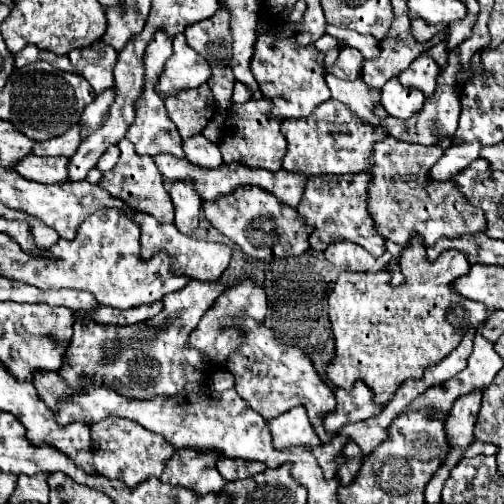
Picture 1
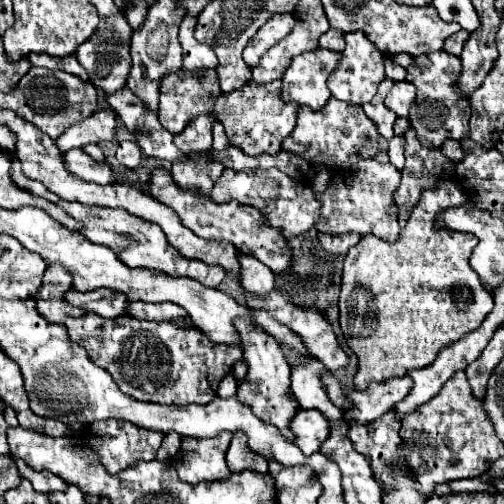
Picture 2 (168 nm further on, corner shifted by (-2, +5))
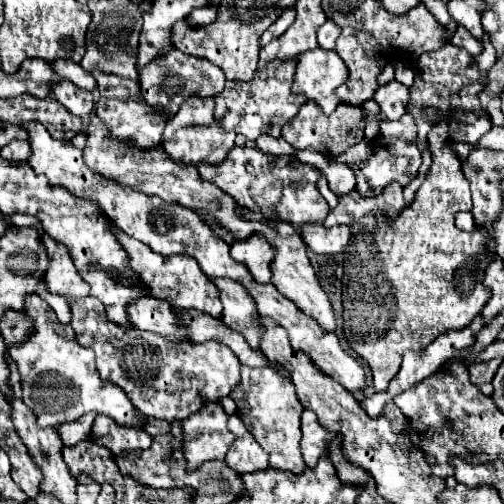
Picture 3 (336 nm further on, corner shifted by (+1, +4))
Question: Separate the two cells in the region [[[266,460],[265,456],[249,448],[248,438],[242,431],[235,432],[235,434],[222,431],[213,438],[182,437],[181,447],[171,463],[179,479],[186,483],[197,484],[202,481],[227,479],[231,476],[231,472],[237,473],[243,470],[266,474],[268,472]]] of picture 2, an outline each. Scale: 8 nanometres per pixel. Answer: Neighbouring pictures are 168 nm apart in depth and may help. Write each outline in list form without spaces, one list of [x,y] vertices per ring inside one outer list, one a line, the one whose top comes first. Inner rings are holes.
[[[227,431],[213,438],[182,437],[181,447],[171,461],[179,479],[197,484],[231,476],[226,453],[232,438],[233,434]]]
[[[242,431],[235,432],[230,441],[226,453],[226,462],[232,473],[243,470],[251,470],[256,473],[266,474],[268,465],[266,457],[259,455],[255,450],[249,448],[248,438]]]

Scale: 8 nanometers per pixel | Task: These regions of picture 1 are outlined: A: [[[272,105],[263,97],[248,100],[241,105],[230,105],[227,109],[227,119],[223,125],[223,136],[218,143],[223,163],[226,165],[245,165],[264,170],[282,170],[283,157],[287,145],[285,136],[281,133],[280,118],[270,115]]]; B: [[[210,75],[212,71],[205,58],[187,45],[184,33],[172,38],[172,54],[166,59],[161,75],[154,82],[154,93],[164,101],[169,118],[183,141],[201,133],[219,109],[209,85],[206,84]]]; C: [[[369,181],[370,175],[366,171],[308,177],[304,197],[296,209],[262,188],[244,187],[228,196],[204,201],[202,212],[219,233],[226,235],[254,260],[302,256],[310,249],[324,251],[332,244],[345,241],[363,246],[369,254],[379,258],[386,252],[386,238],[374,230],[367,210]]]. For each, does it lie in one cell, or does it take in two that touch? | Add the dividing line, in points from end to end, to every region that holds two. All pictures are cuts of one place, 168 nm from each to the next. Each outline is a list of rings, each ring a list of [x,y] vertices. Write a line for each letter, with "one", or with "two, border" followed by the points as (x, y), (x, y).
A: one
B: two, border (205, 83), (183, 89), (179, 93), (163, 100)
C: two, border (296, 209), (311, 229), (309, 237), (310, 248)

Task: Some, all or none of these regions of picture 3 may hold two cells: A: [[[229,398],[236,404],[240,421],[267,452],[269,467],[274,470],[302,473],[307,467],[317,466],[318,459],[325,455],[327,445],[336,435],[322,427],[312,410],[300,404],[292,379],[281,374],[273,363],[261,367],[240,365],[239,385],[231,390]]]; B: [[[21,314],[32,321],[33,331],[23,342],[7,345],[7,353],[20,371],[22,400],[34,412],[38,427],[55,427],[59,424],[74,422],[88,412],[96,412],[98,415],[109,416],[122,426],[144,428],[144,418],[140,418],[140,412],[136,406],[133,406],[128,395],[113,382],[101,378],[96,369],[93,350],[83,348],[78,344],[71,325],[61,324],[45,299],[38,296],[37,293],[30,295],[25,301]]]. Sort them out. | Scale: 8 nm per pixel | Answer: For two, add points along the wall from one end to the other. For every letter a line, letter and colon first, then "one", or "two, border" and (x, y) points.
A: two, border (304, 408), (300, 414), (300, 451), (303, 461), (307, 466)
B: one

